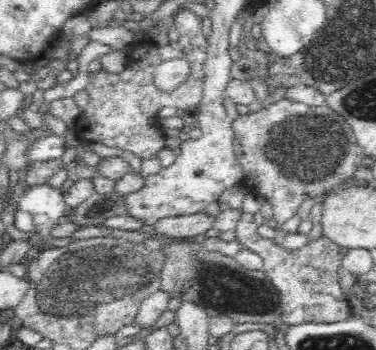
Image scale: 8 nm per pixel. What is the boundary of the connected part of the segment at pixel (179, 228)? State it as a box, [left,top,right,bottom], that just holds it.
[153,212,215,240]

